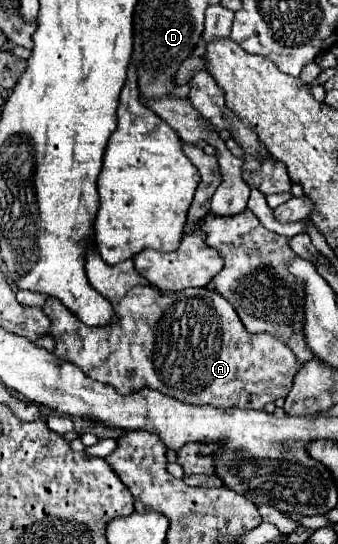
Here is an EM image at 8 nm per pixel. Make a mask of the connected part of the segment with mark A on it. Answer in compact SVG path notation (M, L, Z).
M92 248L88 250L88 256L86 256L86 274L88 274L90 284L114 304L114 312L116 312L116 316L118 316L118 322L114 322L114 324L110 324L110 326L104 326L104 328L90 328L90 326L82 324L80 320L76 320L76 318L72 316L72 312L68 312L68 310L64 308L64 304L60 304L60 300L56 300L56 298L48 298L46 304L44 304L44 308L42 308L42 312L44 312L44 314L50 318L50 322L52 322L50 328L48 328L48 332L46 332L46 334L50 334L50 336L56 340L56 348L54 348L52 354L58 356L60 360L68 360L68 362L76 364L76 366L82 368L82 372L84 372L86 376L90 376L92 380L114 386L116 392L122 394L122 396L128 396L130 392L140 390L140 388L154 388L154 390L160 390L160 392L166 394L166 396L170 396L170 398L174 398L174 400L182 400L182 402L186 402L186 404L212 404L212 406L224 408L224 410L228 410L228 408L256 408L256 410L260 410L260 408L264 408L266 404L276 402L278 398L286 398L286 396L288 396L288 392L290 392L290 388L292 388L292 378L294 378L296 372L298 372L298 360L296 360L294 352L292 352L290 348L286 348L280 340L276 340L274 336L268 336L268 334L250 334L250 332L246 332L246 328L244 328L244 324L240 322L238 314L234 312L232 304L228 304L228 300L224 300L216 290L210 290L210 288L188 288L188 290L180 290L180 292L160 292L160 290L156 290L144 276L140 276L140 274L134 270L134 262L132 262L132 260L120 262L120 264L116 264L116 266L108 266L108 264L96 254L96 250L92 250Z

